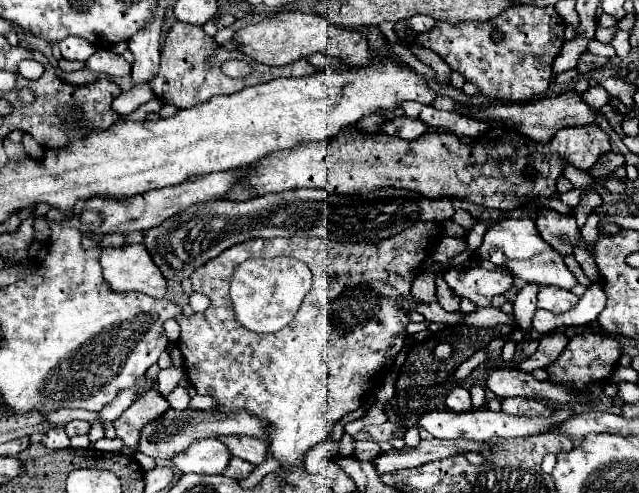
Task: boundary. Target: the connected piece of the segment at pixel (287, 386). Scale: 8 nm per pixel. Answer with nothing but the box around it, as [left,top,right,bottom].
[177,224,441,476]

